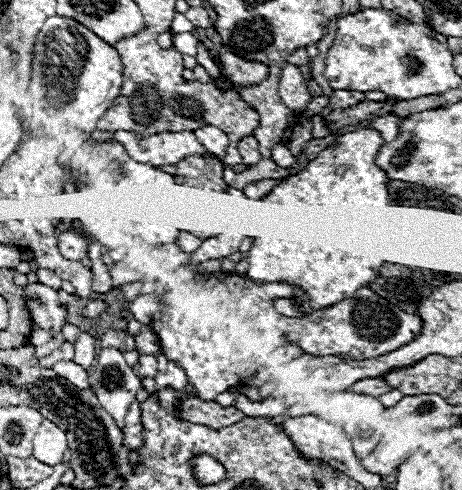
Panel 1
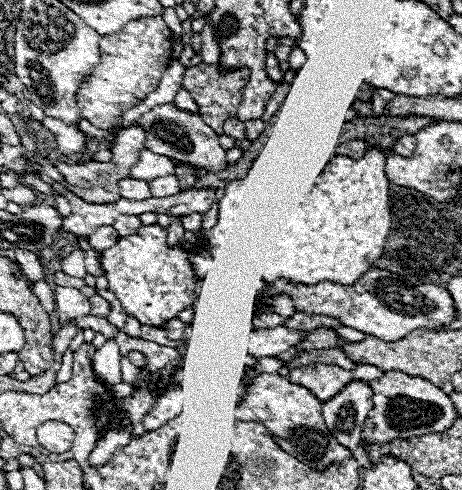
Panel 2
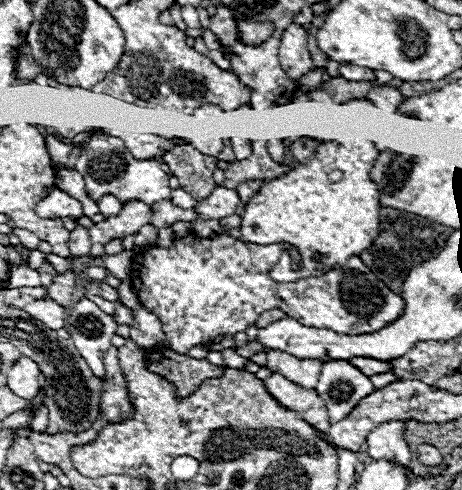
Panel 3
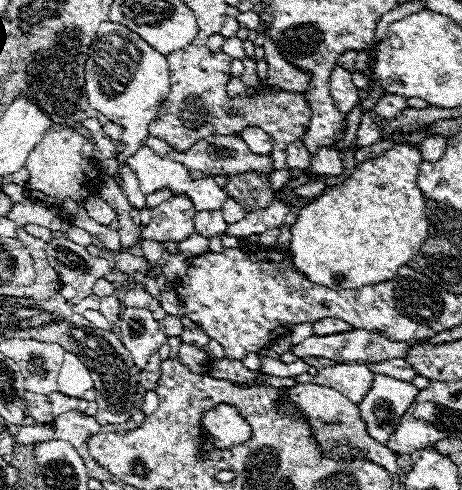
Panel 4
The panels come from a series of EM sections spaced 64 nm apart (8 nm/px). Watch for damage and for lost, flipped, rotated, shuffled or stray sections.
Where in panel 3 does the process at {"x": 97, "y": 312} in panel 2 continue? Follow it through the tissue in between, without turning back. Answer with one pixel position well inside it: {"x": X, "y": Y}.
{"x": 123, "y": 316}

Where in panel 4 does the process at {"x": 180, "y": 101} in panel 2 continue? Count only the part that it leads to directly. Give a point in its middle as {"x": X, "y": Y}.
{"x": 260, "y": 142}

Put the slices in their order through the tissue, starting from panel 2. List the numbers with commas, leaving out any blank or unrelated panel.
2, 4, 1, 3

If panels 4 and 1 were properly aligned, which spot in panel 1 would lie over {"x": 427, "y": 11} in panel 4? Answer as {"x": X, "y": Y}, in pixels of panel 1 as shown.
{"x": 373, "y": 6}

